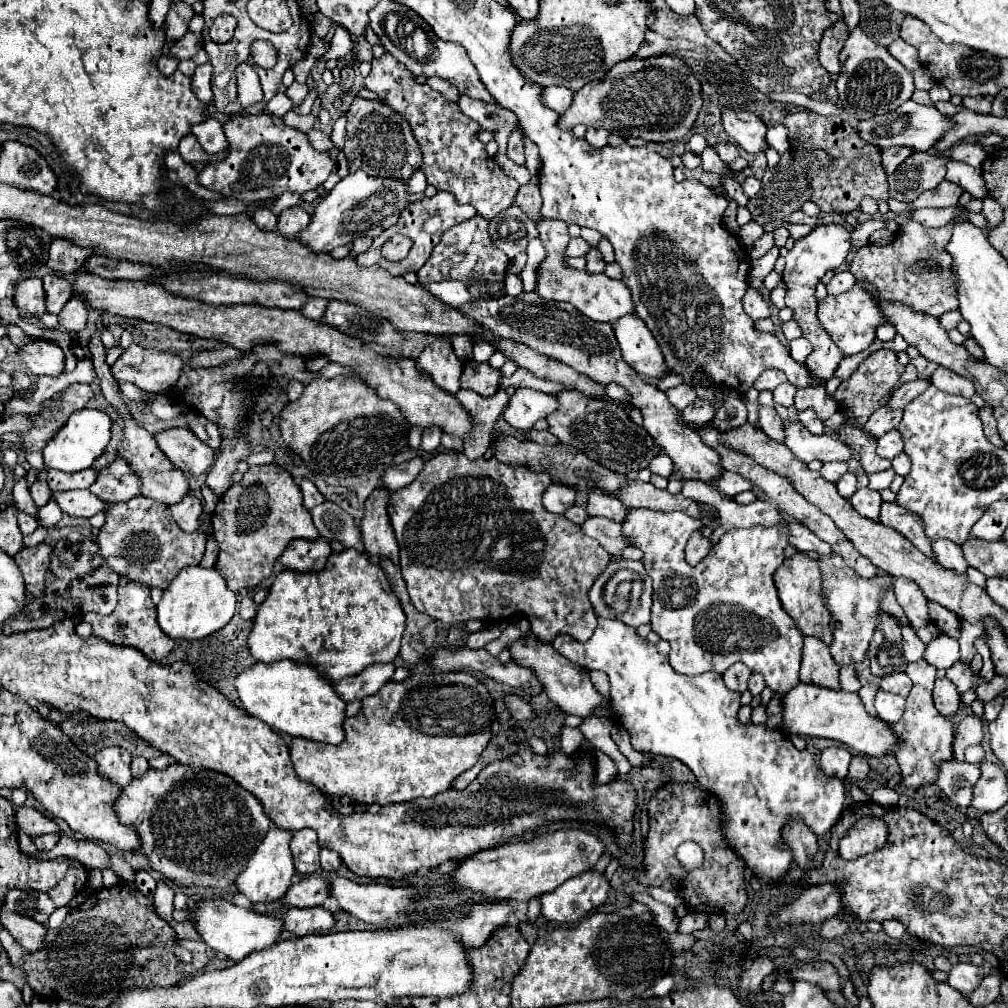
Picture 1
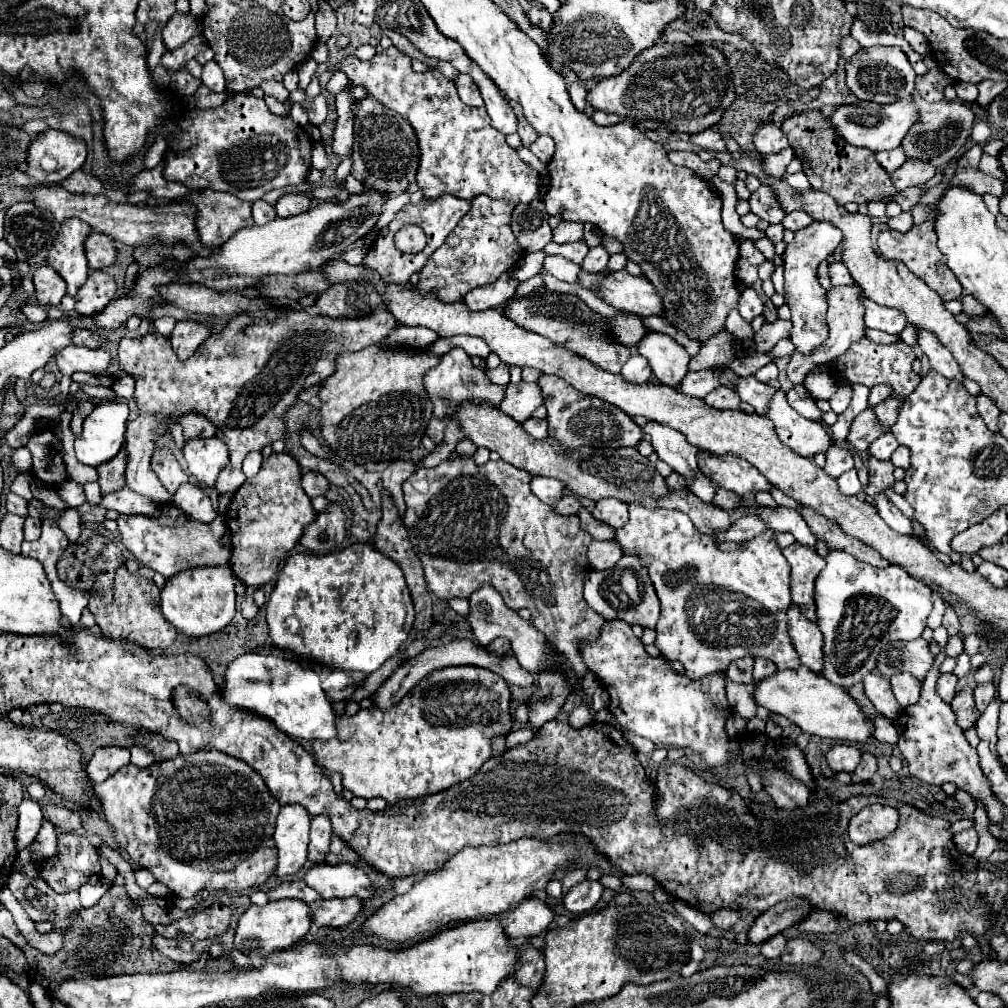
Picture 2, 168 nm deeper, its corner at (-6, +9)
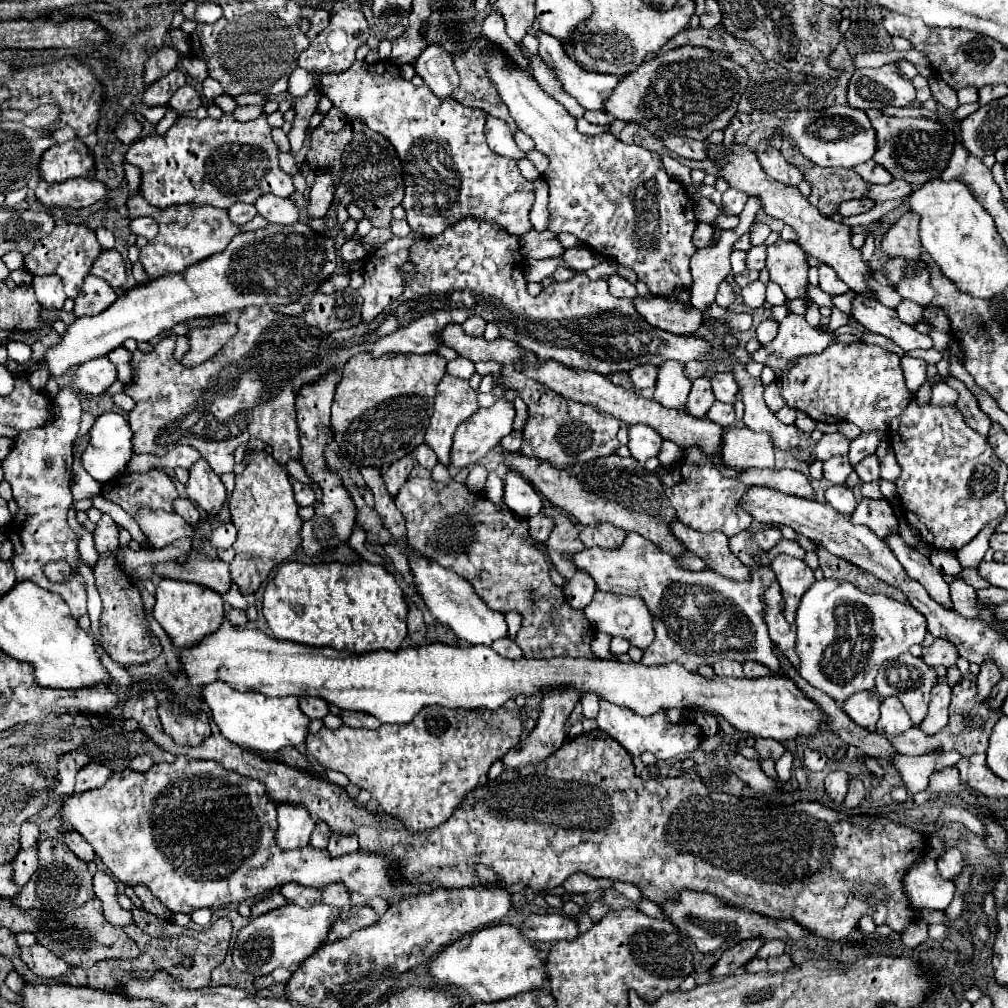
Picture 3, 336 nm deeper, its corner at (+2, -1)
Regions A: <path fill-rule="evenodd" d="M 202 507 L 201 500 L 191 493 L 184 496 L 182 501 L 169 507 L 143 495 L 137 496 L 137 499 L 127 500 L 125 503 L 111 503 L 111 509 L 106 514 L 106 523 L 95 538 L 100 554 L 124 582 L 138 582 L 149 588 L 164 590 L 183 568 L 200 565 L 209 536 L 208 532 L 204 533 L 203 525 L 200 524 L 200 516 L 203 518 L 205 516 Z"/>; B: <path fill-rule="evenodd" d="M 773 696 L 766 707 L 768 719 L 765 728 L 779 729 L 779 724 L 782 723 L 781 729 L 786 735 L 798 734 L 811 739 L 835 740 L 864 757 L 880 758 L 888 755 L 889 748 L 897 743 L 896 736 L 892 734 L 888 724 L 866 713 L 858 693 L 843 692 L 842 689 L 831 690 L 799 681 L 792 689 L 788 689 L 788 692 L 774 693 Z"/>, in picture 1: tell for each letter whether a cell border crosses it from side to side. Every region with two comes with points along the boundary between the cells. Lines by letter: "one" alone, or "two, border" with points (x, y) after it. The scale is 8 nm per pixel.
A: two, border (169, 506), (171, 516), (185, 531), (192, 532), (202, 528)
B: two, border (781, 694), (780, 708), (781, 722)

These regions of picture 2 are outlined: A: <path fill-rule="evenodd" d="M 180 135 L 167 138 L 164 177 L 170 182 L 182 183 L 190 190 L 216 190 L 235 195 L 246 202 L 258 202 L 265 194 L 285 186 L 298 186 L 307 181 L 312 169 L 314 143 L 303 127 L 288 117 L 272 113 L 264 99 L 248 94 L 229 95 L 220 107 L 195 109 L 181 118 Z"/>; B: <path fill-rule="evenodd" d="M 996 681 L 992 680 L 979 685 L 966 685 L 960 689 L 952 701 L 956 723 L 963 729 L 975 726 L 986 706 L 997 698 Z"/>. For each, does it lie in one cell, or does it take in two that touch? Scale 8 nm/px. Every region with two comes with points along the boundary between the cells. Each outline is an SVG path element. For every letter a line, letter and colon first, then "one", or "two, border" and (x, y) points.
A: one
B: two, border (974, 686), (973, 702), (980, 714)

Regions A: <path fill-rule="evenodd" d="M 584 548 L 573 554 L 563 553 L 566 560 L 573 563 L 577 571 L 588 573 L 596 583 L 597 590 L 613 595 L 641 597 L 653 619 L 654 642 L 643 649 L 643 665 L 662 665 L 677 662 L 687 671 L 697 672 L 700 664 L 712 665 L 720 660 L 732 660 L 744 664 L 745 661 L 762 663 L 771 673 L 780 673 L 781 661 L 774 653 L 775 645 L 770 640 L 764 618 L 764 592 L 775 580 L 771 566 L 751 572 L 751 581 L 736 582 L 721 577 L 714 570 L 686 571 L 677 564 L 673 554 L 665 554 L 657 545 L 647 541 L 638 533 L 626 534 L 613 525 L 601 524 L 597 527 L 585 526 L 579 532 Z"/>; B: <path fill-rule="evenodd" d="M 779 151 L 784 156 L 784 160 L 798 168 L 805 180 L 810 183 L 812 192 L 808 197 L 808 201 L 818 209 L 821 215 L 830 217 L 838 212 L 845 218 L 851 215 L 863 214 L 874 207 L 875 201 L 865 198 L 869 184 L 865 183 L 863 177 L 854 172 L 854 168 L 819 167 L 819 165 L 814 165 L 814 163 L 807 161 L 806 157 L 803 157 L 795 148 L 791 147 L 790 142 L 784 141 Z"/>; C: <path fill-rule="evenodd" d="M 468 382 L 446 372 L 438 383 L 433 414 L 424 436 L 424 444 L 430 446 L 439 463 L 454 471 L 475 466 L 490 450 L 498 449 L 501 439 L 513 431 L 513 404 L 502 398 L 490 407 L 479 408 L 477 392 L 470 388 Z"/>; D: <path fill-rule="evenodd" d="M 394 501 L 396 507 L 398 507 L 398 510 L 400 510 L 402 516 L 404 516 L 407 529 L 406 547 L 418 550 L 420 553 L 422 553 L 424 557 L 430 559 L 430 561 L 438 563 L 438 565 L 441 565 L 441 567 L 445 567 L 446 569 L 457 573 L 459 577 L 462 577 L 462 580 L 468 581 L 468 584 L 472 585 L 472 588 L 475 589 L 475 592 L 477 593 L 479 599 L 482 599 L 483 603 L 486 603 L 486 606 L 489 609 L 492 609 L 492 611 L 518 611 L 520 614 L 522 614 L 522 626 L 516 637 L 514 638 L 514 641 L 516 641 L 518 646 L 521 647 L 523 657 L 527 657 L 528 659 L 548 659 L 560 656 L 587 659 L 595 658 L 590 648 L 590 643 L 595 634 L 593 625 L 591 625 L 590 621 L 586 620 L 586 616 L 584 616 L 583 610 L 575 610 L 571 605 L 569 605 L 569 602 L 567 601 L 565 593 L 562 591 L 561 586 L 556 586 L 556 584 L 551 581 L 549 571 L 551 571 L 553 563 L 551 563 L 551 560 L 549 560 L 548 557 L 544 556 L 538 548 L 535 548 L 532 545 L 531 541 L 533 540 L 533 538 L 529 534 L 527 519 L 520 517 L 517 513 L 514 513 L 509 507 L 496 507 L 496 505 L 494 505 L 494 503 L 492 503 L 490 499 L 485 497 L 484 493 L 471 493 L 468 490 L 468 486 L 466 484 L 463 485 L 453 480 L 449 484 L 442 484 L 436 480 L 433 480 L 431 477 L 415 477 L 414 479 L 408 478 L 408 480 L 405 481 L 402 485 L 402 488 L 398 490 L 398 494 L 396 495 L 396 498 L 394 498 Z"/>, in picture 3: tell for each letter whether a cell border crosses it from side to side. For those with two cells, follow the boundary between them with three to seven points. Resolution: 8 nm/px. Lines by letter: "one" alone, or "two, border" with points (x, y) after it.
A: two, border (627, 534), (622, 544), (617, 548), (610, 549), (599, 546), (584, 548)
B: two, border (864, 198), (852, 198), (843, 201), (838, 206), (838, 211)
C: two, border (479, 408), (468, 416), (453, 433), (448, 458), (450, 467)
D: one

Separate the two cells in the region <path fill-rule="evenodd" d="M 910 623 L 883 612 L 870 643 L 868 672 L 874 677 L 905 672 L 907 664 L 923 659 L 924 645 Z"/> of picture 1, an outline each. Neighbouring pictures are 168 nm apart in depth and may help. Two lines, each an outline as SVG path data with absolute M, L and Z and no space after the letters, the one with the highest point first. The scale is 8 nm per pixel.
M883 612L880 624L870 643L867 658L869 660L868 672L874 677L905 672L908 660L903 652L903 640L898 618Z
M898 620L897 624L901 630L905 660L908 660L908 663L912 663L923 659L926 645L924 645L916 635L917 630L914 630L912 625L905 623L905 621Z

